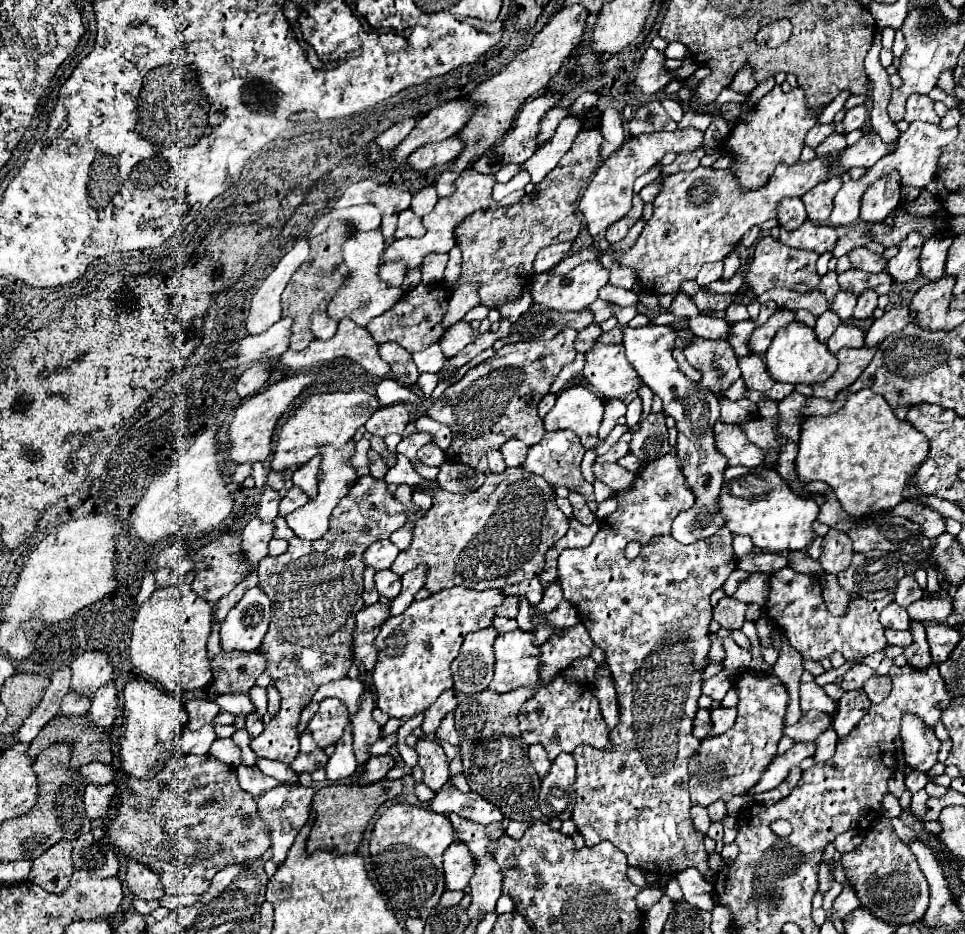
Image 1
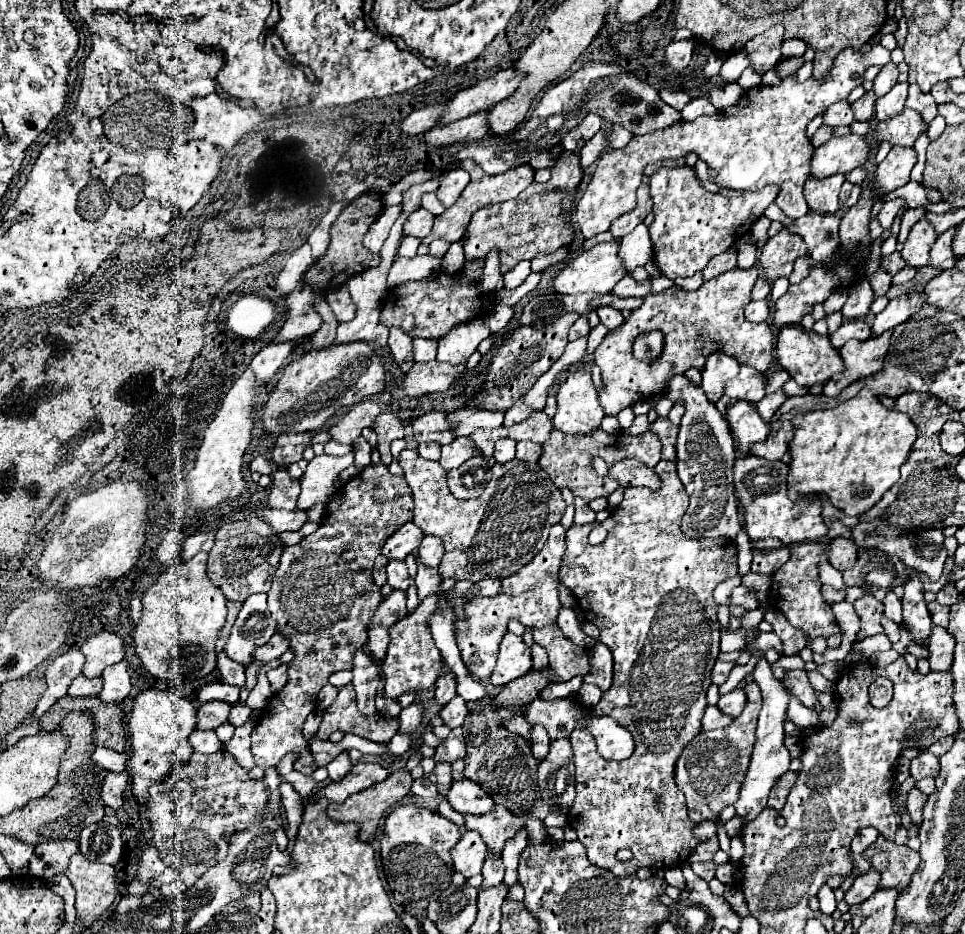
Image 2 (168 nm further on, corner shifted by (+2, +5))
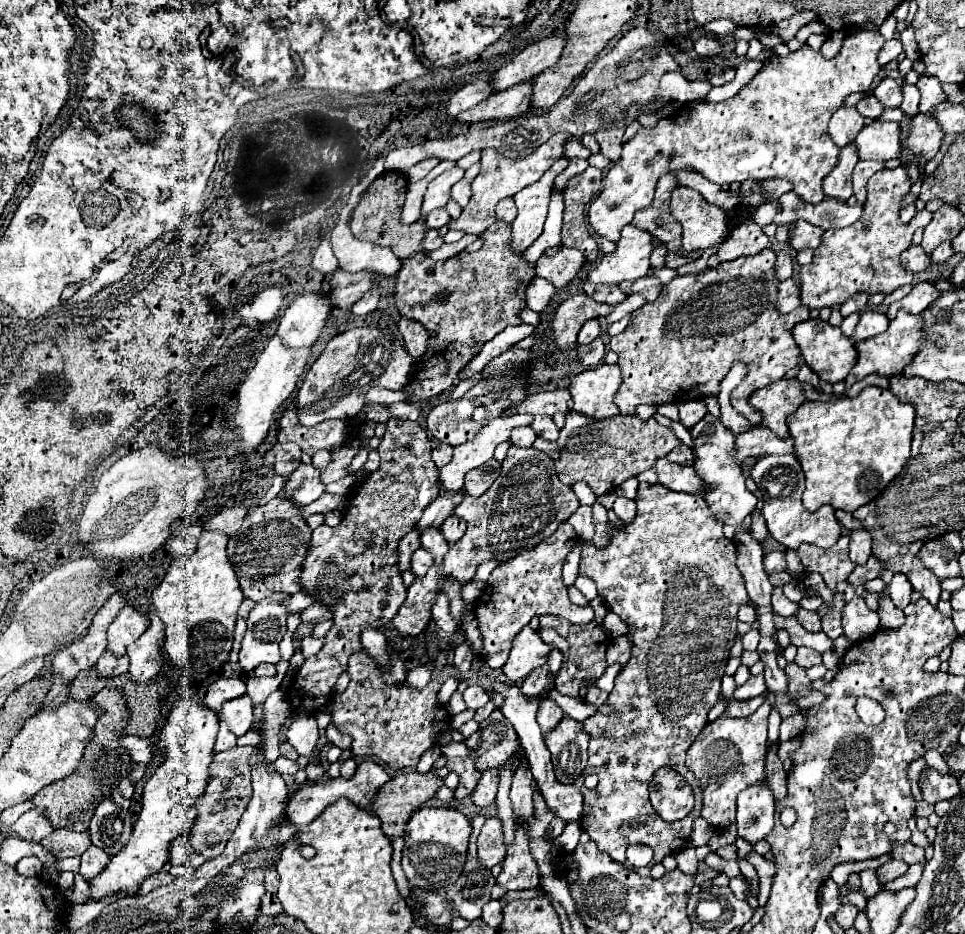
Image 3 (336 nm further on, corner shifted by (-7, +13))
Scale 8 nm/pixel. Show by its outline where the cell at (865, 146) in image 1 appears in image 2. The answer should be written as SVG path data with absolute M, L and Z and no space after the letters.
M904 110L898 116L878 122L874 128L874 142L882 144L888 142L890 146L914 146L914 140L926 126L914 110Z

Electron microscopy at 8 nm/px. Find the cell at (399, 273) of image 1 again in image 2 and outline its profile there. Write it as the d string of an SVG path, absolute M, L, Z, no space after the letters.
M406 236L406 238L402 238L396 256L402 256L402 258L414 258L418 246L420 246L420 238L410 238L410 236Z

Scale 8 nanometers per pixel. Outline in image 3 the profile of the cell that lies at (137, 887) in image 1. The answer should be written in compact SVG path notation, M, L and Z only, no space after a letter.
M187 834L185 836L179 836L171 842L171 856L169 856L169 862L175 866L175 864L191 864L195 860L197 852L195 848L191 846Z

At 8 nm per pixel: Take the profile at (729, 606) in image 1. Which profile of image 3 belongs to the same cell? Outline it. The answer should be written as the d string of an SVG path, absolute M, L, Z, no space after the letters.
M769 552L765 554L765 570L767 574L775 574L775 572L785 572L787 562L785 562L785 552Z

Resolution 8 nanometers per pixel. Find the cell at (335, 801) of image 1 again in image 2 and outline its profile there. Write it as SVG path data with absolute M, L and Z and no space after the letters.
M398 768L398 770L394 770L384 782L374 784L374 786L362 790L362 792L356 792L354 796L346 798L346 802L342 802L342 804L330 802L326 814L328 814L330 820L334 820L334 822L356 822L356 824L360 826L358 838L360 838L362 842L372 842L374 836L376 836L380 818L384 816L384 812L386 812L388 808L392 808L400 798L404 798L404 796L410 792L410 784L412 784L410 770L408 770L408 768Z

